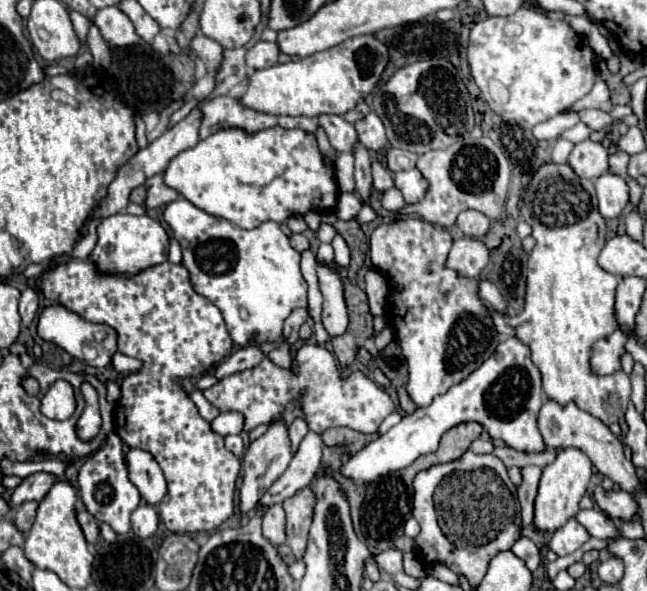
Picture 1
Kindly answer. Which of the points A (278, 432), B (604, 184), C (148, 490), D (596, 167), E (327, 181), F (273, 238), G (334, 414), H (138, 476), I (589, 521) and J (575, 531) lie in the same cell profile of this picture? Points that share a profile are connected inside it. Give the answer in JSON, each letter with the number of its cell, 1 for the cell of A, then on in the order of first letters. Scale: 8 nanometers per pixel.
{"A":1,"B":2,"C":3,"D":4,"E":5,"F":6,"G":7,"H":3,"I":8,"J":9}

